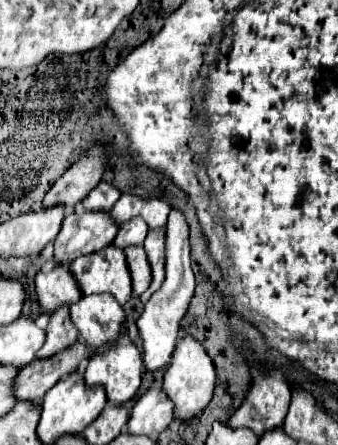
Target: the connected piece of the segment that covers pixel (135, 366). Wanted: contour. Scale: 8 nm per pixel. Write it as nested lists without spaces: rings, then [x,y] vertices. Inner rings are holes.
[[[127,343],[93,355],[85,369],[85,381],[87,385],[103,385],[107,389],[107,399],[121,405],[137,393],[141,373],[141,353],[133,343]]]

